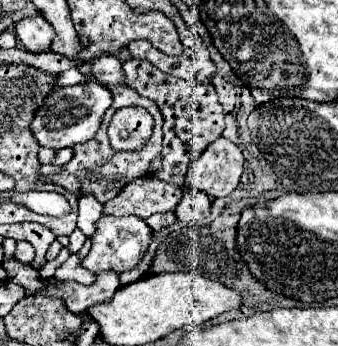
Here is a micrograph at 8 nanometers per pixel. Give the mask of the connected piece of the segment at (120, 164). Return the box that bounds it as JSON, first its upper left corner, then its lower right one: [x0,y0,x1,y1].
[46,88,162,202]

